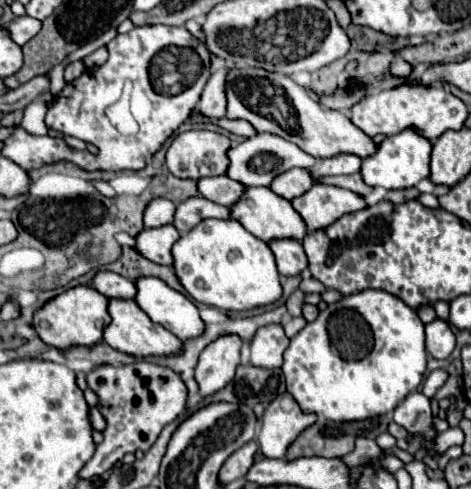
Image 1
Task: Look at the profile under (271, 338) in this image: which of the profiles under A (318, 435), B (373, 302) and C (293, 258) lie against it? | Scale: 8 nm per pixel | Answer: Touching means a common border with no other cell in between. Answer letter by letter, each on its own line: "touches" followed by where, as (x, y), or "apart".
A: apart
B: touches (284, 351)
C: apart

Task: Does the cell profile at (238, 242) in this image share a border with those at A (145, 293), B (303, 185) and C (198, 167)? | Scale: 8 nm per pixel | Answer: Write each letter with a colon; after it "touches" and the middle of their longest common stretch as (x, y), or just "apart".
A: touches (192, 299)
B: apart
C: apart

